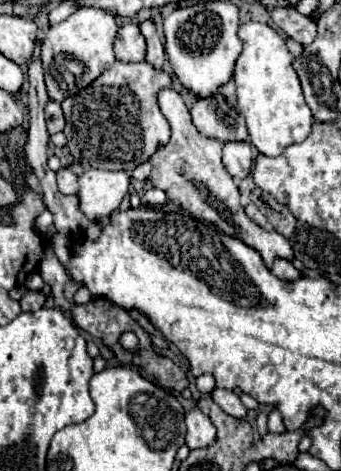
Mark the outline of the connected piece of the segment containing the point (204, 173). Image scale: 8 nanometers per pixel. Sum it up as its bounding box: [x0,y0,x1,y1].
[149,88,293,268]

